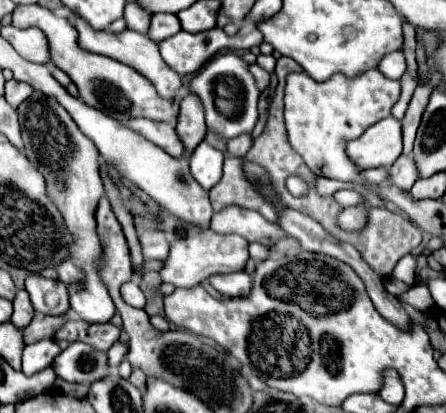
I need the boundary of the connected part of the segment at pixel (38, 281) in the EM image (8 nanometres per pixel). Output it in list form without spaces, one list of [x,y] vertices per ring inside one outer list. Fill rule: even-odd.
[[[29,274],[25,278],[25,290],[31,296],[33,308],[41,314],[65,314],[69,310],[67,286],[53,278],[43,278],[39,274]]]

